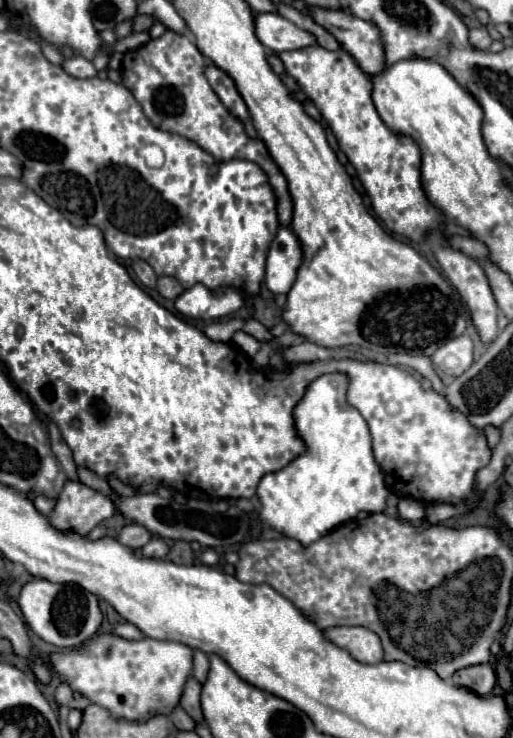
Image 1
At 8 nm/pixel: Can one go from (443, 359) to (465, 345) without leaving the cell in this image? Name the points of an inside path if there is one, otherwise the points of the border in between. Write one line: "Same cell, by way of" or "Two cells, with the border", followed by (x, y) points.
Same cell, by way of (444, 353)

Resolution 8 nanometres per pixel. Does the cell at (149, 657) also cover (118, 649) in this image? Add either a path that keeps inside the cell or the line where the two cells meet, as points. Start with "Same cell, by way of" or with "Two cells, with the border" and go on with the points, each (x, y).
Same cell, by way of (144, 650)

